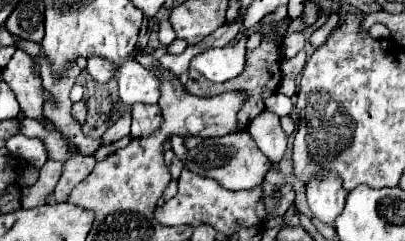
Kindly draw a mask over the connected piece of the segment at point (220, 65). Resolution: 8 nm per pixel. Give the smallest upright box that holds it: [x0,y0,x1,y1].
[191,33,248,82]

